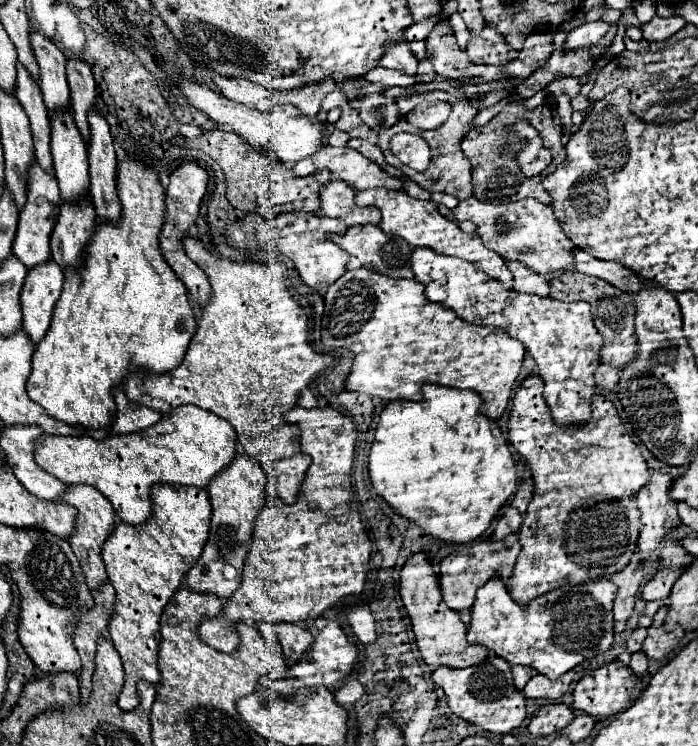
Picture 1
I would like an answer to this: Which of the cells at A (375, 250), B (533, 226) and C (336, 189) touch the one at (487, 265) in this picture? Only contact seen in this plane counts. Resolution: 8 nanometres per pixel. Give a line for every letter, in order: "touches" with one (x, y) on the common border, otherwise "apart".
A: touches (396, 235)
B: touches (487, 247)
C: touches (363, 206)

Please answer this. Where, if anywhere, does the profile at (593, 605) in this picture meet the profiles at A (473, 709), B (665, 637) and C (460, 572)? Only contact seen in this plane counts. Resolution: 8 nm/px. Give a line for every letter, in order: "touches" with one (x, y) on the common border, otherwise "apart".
A: touches (500, 657)
B: apart
C: touches (482, 585)

